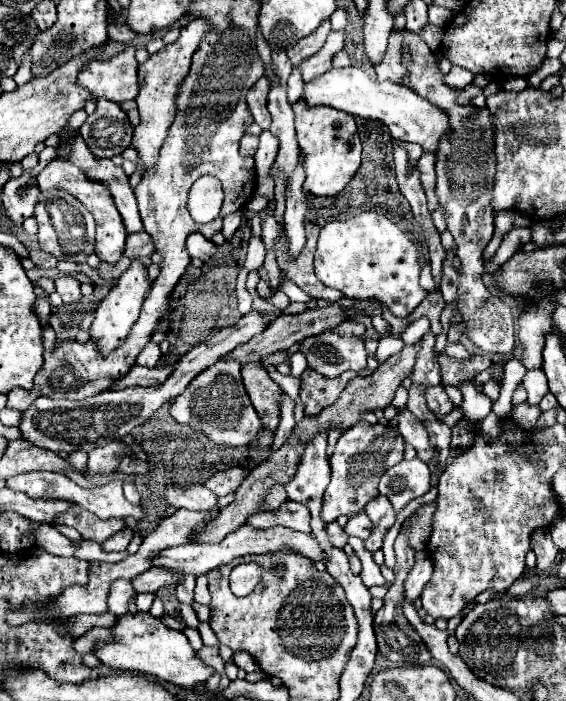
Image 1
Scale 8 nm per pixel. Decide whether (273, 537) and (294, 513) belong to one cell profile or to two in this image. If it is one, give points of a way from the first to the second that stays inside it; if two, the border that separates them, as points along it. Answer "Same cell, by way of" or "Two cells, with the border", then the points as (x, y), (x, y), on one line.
Two cells, with the border (247, 523), (259, 529), (284, 526), (284, 528), (291, 528), (296, 532), (311, 533)

